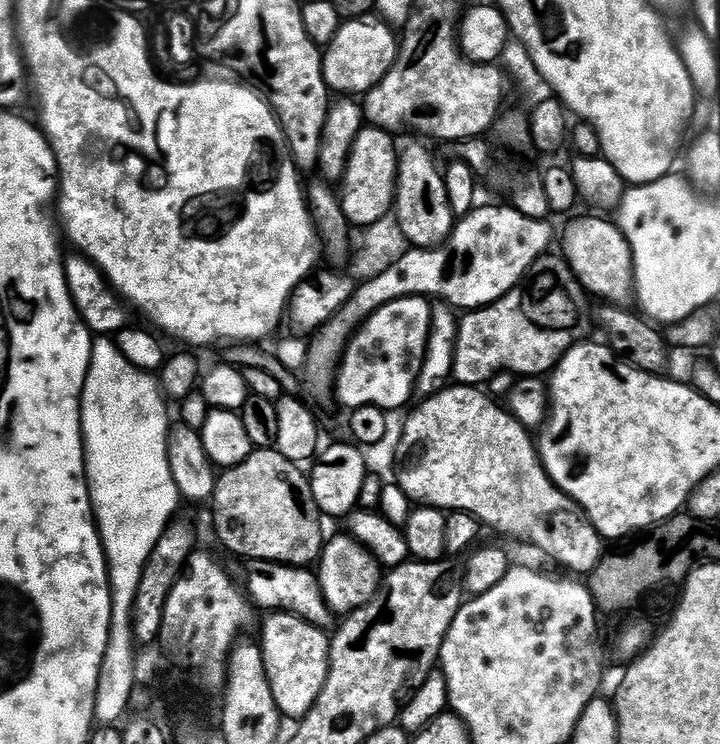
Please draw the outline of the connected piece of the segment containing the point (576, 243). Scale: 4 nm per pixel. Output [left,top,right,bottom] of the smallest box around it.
[564,216,635,307]

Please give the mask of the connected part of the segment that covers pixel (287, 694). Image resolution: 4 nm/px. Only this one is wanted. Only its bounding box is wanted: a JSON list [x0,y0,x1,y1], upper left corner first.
[264,611,330,718]

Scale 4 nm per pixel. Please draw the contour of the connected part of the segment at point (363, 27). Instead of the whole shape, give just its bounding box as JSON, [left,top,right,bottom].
[323,18,398,94]

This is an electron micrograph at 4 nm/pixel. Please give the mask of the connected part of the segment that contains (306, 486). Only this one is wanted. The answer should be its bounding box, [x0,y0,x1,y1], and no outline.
[210,447,326,566]

